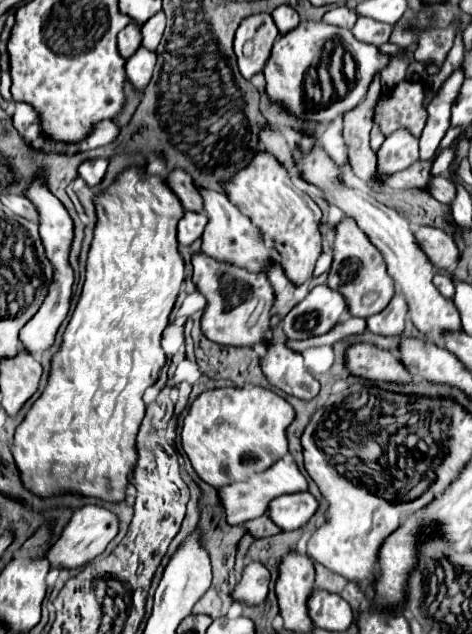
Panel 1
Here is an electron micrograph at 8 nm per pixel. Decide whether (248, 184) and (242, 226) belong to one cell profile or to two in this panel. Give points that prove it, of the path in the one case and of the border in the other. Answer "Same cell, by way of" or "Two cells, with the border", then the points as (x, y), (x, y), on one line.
Two cells, with the border (222, 192), (226, 199), (229, 199), (229, 202), (238, 208), (238, 211), (241, 211), (257, 226), (264, 240), (264, 247), (268, 248), (271, 254)

